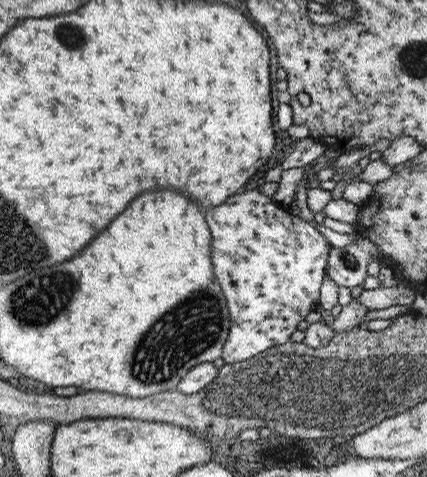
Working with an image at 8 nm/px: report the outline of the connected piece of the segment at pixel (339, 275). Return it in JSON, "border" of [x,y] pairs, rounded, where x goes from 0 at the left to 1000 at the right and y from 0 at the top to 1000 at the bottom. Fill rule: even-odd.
{"border":[[[862,501],[803,520],[780,518],[768,537],[763,570],[789,600],[845,600],[859,583],[859,556],[869,543],[888,539],[890,526]]]}

